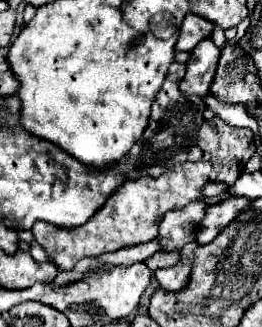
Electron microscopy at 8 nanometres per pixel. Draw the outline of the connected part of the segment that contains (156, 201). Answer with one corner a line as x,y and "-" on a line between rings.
201,160
177,164
165,170
159,178
145,176
135,182
127,180
83,226
63,228
51,226
49,222
35,222
33,236
45,248
53,264
57,264
61,270
73,270
73,264
77,264
85,256
97,258
105,252
115,252
123,246
133,246
157,238
159,224
165,212
179,210
203,196
203,186
209,182
209,172
211,164

